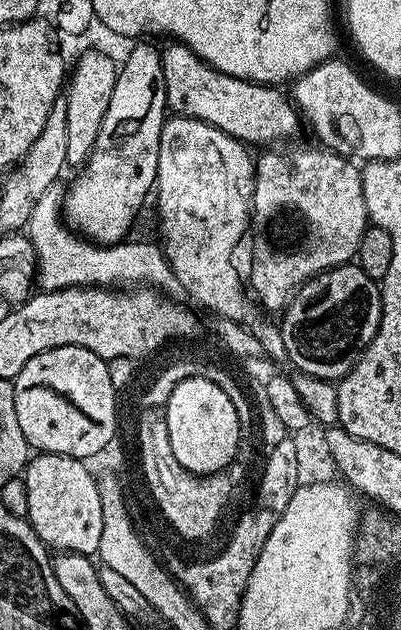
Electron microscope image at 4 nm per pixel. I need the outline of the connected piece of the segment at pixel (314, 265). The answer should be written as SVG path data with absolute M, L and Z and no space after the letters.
M296 145L261 150L264 152L260 159L258 155L254 163L256 180L252 193L252 231L258 237L252 241L254 262L252 272L248 275L248 283L254 292L255 302L261 308L264 306L265 312L283 312L296 290L307 279L313 279L318 273L328 271L331 267L341 267L344 263L353 262L357 258L362 235L370 226L366 201L362 197L361 168L351 158L343 159L342 156L335 155L332 151L323 151L320 147L292 146Z

